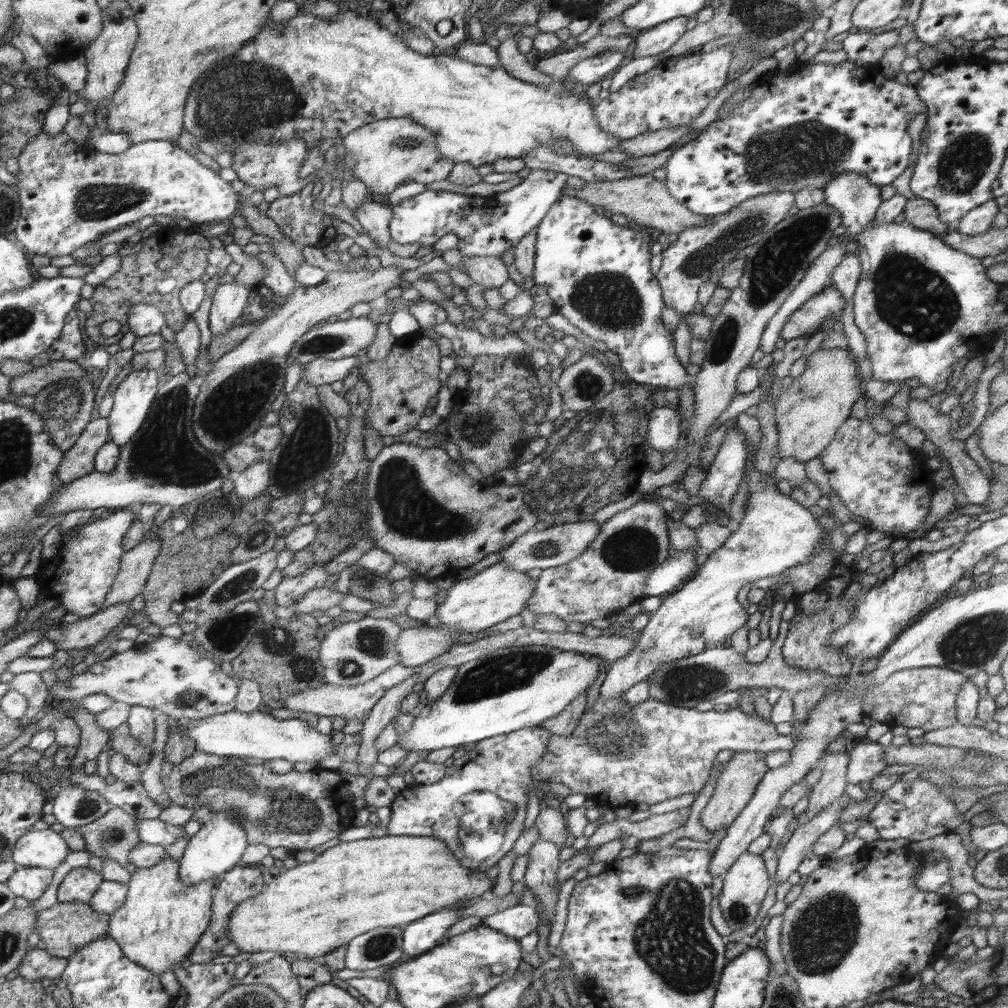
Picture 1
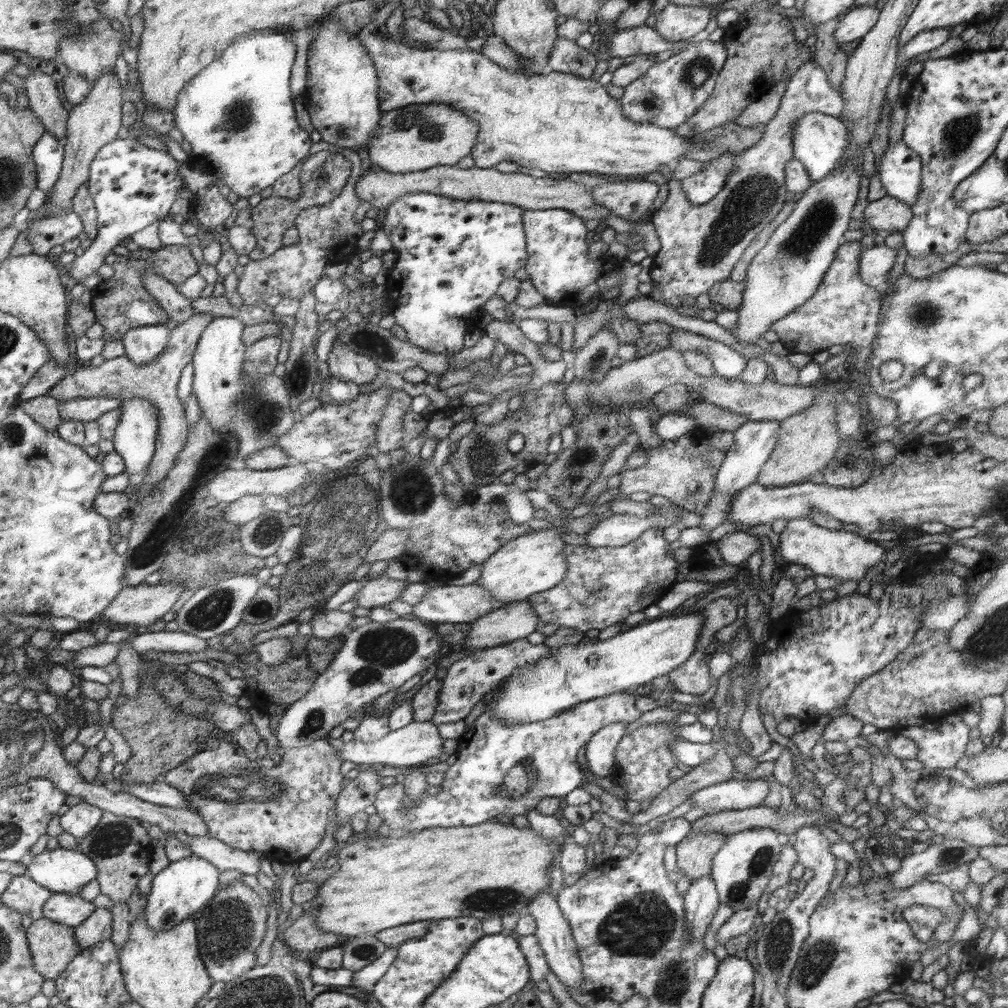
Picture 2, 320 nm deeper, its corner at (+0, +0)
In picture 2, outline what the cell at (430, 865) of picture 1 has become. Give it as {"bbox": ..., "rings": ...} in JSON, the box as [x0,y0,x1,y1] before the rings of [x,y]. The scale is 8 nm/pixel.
{"bbox":[307,820,562,941],"rings":[[[495,820],[486,821],[476,826],[432,828],[410,832],[404,835],[404,838],[393,835],[374,840],[359,838],[353,844],[348,846],[341,845],[336,850],[338,865],[319,880],[320,887],[317,892],[318,894],[312,898],[307,905],[316,910],[315,923],[320,929],[329,933],[342,935],[345,941],[359,934],[372,935],[379,933],[381,930],[420,921],[438,921],[441,919],[460,917],[473,917],[482,921],[491,917],[504,917],[505,915],[516,912],[519,912],[521,915],[526,915],[526,907],[528,907],[528,903],[532,901],[532,898],[550,889],[551,884],[549,882],[551,882],[551,880],[549,879],[549,872],[553,860],[555,860],[557,856],[556,853],[558,853],[560,849],[562,849],[561,841],[552,842],[552,840],[546,840],[546,838],[542,838],[538,832],[534,832],[530,827],[518,828],[518,826],[513,824],[502,824]]]}

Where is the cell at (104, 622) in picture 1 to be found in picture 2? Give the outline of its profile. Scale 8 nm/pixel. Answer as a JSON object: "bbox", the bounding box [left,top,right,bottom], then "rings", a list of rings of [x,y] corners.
{"bbox":[104,582,186,630],"rings":[[[173,582],[155,586],[129,585],[104,610],[104,618],[116,624],[136,624],[141,630],[145,629],[170,612],[186,589],[182,583]]]}

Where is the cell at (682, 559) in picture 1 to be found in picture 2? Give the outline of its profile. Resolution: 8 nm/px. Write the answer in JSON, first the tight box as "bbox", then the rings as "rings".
{"bbox":[697,421,779,536],"rings":[[[747,421],[730,436],[731,443],[726,447],[725,459],[722,461],[715,478],[715,492],[713,492],[713,497],[706,510],[700,514],[702,521],[697,526],[704,528],[708,532],[708,536],[714,528],[727,520],[727,510],[735,494],[746,486],[756,483],[762,467],[776,448],[778,428],[779,422]]]}

